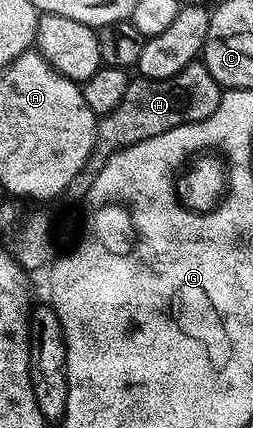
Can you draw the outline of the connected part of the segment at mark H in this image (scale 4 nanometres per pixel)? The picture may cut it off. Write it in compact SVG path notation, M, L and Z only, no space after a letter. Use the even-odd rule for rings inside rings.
M201 61L190 63L171 79L131 78L128 93L124 93L124 101L120 101L112 113L98 120L98 142L94 144L94 155L109 157L123 147L148 141L148 137L156 137L168 129L204 121L216 113L222 92L223 88L218 86L212 73L208 73L206 64Z

